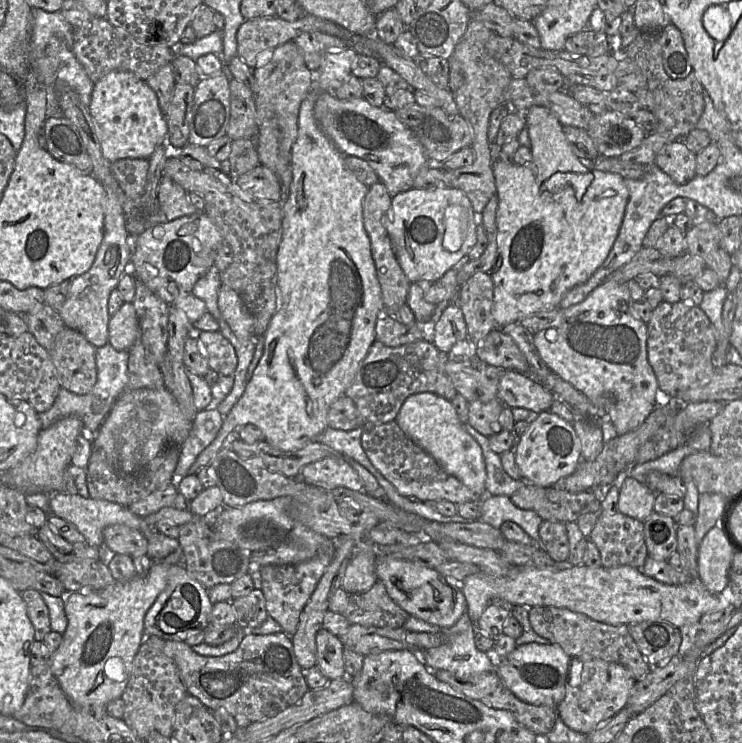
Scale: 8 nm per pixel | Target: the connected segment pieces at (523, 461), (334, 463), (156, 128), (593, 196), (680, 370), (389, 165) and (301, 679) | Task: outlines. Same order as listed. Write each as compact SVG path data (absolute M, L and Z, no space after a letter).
M544 411L529 423L528 428L514 448L515 461L527 484L542 488L554 486L559 480L570 476L581 462L581 442L572 423L567 422L557 414Z
M327 457L305 465L300 473L305 483L332 490L344 487L354 491L363 491L363 482L346 458Z
M111 71L94 83L89 111L102 153L111 163L122 158L148 159L167 138L167 121L160 111L155 92L131 72Z
M532 106L524 117L531 141L531 162L523 166L507 163L501 158L501 147L496 142L490 144L499 202L496 216L498 250L491 271L494 285L492 317L496 330L535 313L560 308L563 296L587 281L606 260L618 236L629 199L622 176L596 170L593 161L582 161L573 153L563 125L548 108Z
M663 301L653 309L647 330L648 361L656 375L660 397L675 398L680 391L710 380L715 370L712 356L716 349L716 330L699 306L684 301Z
M320 92L314 115L320 129L343 155L362 158L371 165L391 197L414 188L415 178L430 162L419 139L398 119L395 110L375 107L364 98L345 101Z
M284 632L268 635L246 633L237 650L220 657L201 656L184 641L171 639L165 640L163 651L176 664L189 695L199 699L210 711L225 709L235 720L248 719L253 723L271 718L296 704L309 690L306 672L297 662L291 637Z

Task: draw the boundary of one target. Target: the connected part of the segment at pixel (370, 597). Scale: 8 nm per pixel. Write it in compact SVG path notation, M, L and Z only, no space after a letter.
M379 581L366 592L350 595L343 615L351 625L393 629L403 627L410 616L392 600Z

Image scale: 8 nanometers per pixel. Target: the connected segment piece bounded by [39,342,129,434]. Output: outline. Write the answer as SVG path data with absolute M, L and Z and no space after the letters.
M110 342L98 347L97 381L93 389L86 394L77 394L61 387L52 407L45 412L39 413L42 430L49 428L65 417L78 416L83 421L86 429L90 430L93 434L97 434L115 401L126 390L129 381L128 361L129 352L116 350Z

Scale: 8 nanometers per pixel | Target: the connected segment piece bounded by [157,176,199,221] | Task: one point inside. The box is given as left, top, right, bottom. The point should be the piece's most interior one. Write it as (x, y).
(173, 199)

